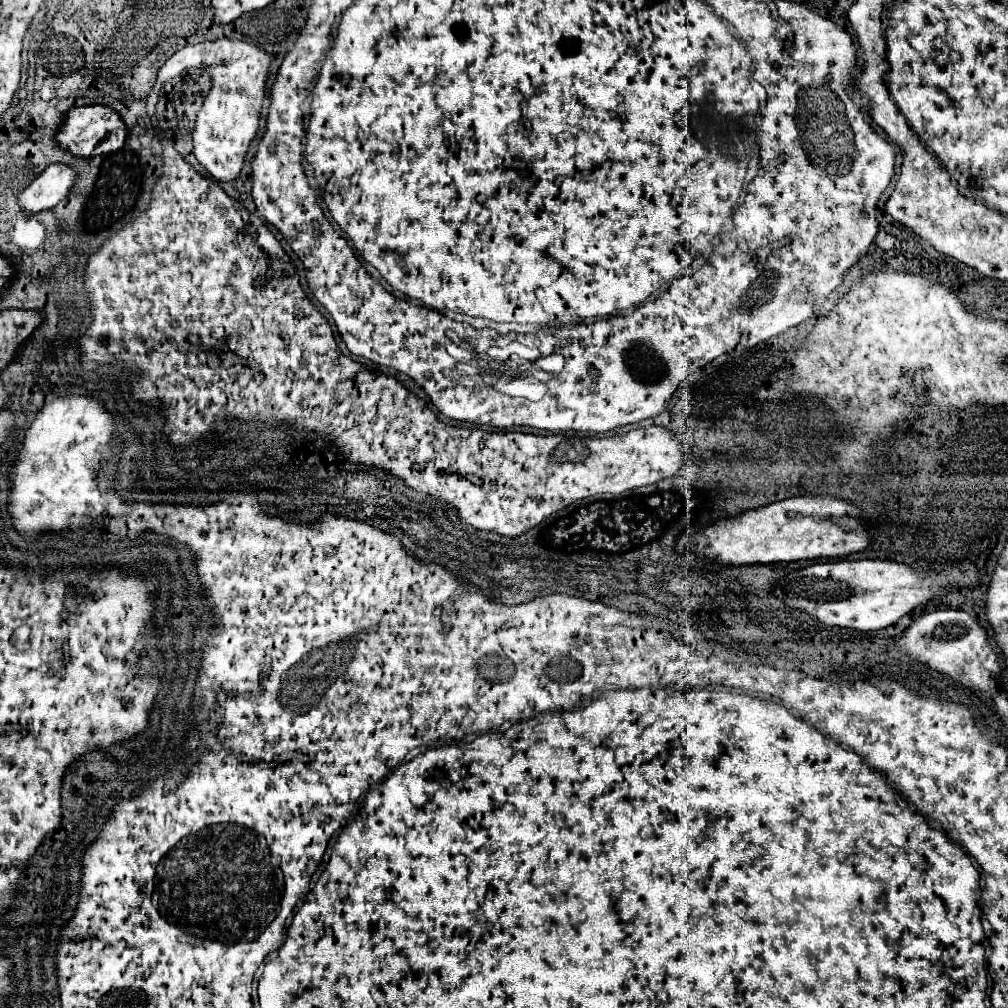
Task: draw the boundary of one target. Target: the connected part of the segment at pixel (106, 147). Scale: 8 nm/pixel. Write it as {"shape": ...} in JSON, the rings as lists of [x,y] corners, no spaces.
{"shape":[[[88,105],[88,107],[70,109],[58,133],[60,147],[68,149],[74,155],[82,155],[82,157],[94,157],[94,155],[118,151],[126,141],[128,141],[128,127],[124,119],[106,105]]]}

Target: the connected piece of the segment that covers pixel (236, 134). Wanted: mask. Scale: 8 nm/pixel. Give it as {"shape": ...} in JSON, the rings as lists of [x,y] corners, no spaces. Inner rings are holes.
{"shape":[[[218,39],[196,47],[188,45],[176,51],[170,59],[174,59],[180,73],[186,59],[190,59],[188,67],[204,67],[210,73],[212,89],[194,127],[194,155],[216,181],[236,181],[244,169],[250,145],[258,135],[272,55],[248,41]]]}

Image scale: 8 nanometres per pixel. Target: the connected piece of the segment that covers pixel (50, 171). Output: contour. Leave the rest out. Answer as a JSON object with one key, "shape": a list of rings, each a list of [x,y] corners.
{"shape":[[[66,163],[48,165],[44,173],[24,189],[24,193],[18,197],[18,203],[28,215],[52,209],[62,199],[66,199],[66,195],[70,195],[76,181],[78,173],[74,171],[74,167]]]}

